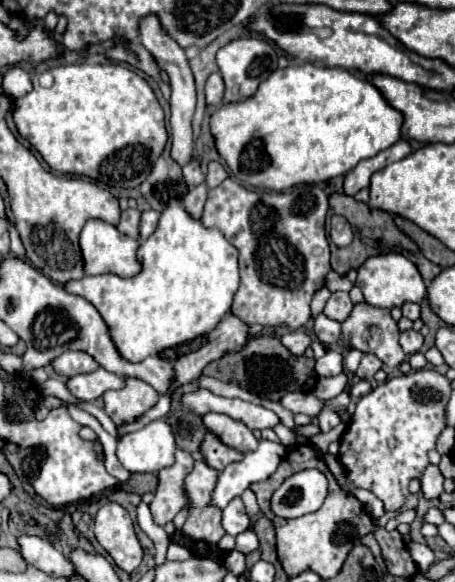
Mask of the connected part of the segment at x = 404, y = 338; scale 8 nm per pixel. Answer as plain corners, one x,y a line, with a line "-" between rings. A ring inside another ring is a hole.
408,330
408,332
402,332
400,334
400,346
406,354
414,354
422,348
422,342
424,342
424,336
416,330

